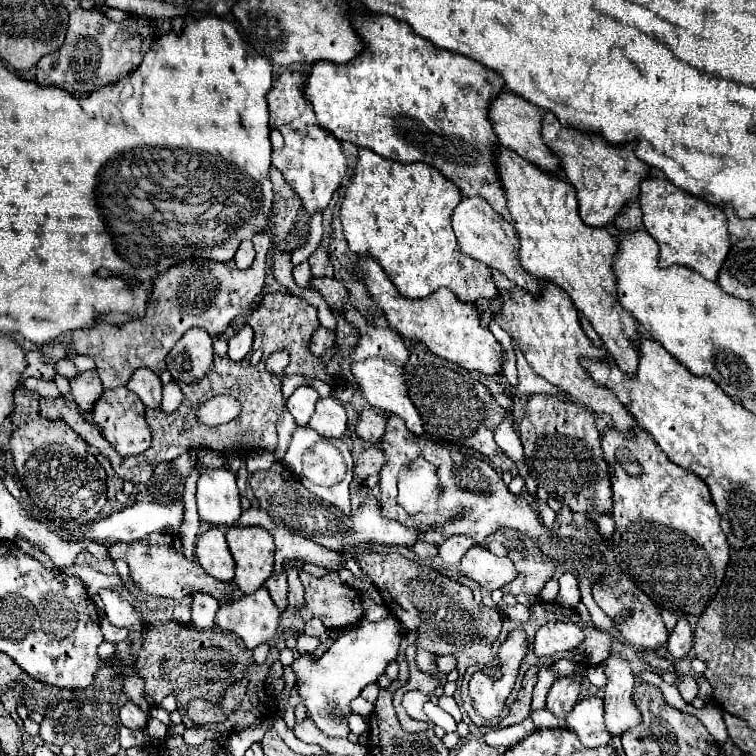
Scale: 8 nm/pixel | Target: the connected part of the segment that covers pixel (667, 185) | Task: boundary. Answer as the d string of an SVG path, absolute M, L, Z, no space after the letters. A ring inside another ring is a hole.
M646 177L640 183L640 205L644 229L656 239L660 247L660 265L686 265L704 275L704 279L716 281L718 267L728 255L730 237L726 229L726 215L720 207L710 205L708 201L690 195L668 179Z

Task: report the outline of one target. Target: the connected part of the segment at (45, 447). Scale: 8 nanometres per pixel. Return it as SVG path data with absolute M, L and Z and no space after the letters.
M26 389L14 391L14 411L10 423L14 427L10 437L10 451L20 483L32 499L38 519L52 529L68 535L88 527L98 517L106 503L106 473L88 451L88 445L62 419L50 421L38 415L40 395Z

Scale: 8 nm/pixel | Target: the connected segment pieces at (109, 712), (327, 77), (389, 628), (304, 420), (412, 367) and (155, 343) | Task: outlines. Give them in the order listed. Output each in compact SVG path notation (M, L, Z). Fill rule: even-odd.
M106 667L98 671L94 683L86 687L84 691L78 689L72 693L70 699L60 701L54 709L50 709L44 715L44 721L40 725L39 735L50 745L62 747L64 743L84 749L88 753L94 751L106 751L110 755L116 755L120 751L118 743L118 731L122 727L118 719L118 709L120 709L120 675L112 667Z
M352 11L350 19L354 31L364 43L360 55L344 65L316 61L306 71L308 79L304 97L312 105L320 125L332 131L340 141L368 147L386 159L402 163L424 161L436 167L446 179L454 181L464 197L480 195L494 207L494 211L512 221L506 211L504 189L494 175L492 147L496 145L496 135L488 121L488 103L504 87L504 81L492 69L478 65L474 59L448 49L438 49L424 37L418 37L404 21L388 15L374 17L356 11Z
M390 615L384 621L370 623L366 619L360 619L350 631L344 631L330 649L326 649L318 659L314 659L312 653L300 653L294 663L292 671L296 675L296 687L302 697L302 703L308 711L308 717L314 721L314 725L328 737L348 737L348 717L352 713L350 703L360 695L360 691L376 681L386 665L396 659L400 639L404 635L402 625L394 615Z
M302 385L286 399L286 407L298 425L308 425L308 421L314 413L316 401L318 401L318 393L312 387Z
M422 343L414 345L404 369L406 369L408 395L420 410L424 419L424 429L428 435L436 439L444 439L448 443L472 447L482 455L490 457L490 461L502 471L508 471L510 475L518 475L516 463L508 455L504 455L494 443L494 429L504 421L508 411L496 403L488 387L474 381L470 373L458 367L456 363L450 363L430 353Z
M254 235L252 243L256 257L248 269L236 269L234 261L186 261L176 265L172 271L158 275L152 291L152 303L148 303L148 311L142 319L120 327L98 321L90 329L72 331L70 349L78 355L88 355L94 359L104 389L126 385L130 375L140 367L162 373L166 369L166 355L188 329L202 327L210 333L210 337L218 337L236 317L250 315L256 309L264 287L266 256L272 239L270 235Z

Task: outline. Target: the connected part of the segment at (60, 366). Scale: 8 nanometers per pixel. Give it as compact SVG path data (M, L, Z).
M66 357L66 359L60 359L58 363L56 363L56 373L58 375L64 375L64 377L72 377L72 375L78 375L78 371L76 371L76 367L74 367L74 363Z

